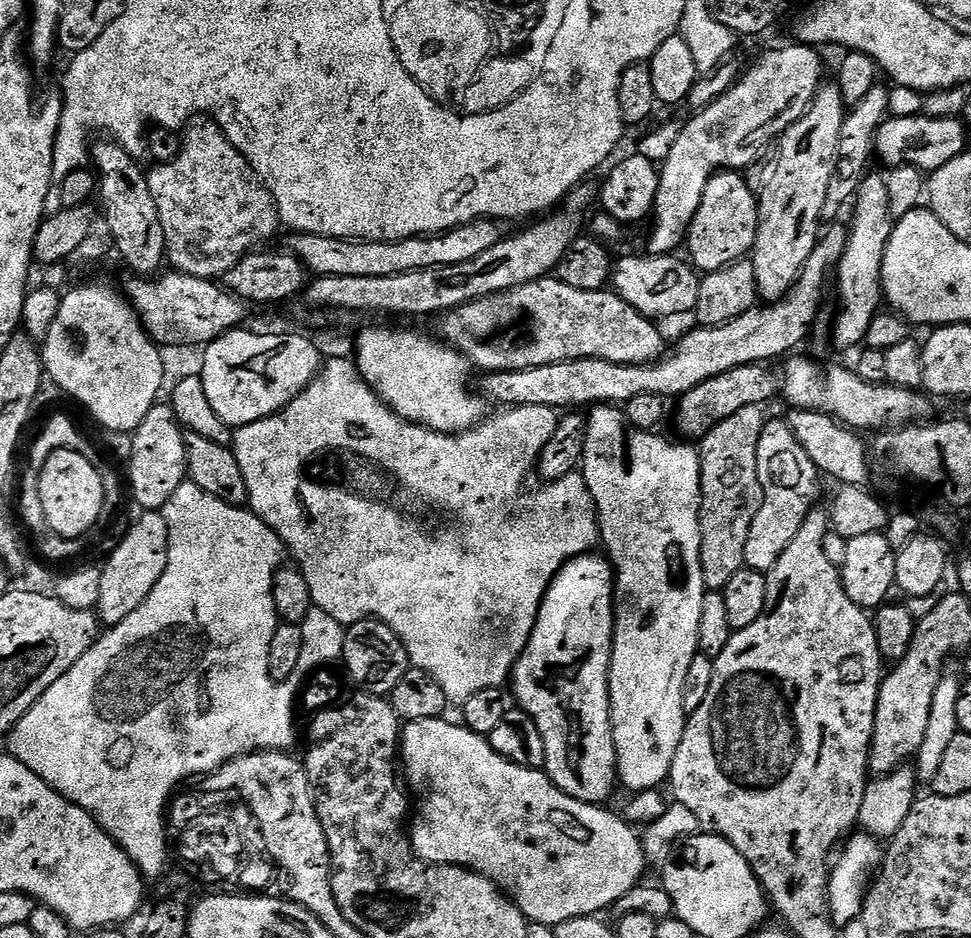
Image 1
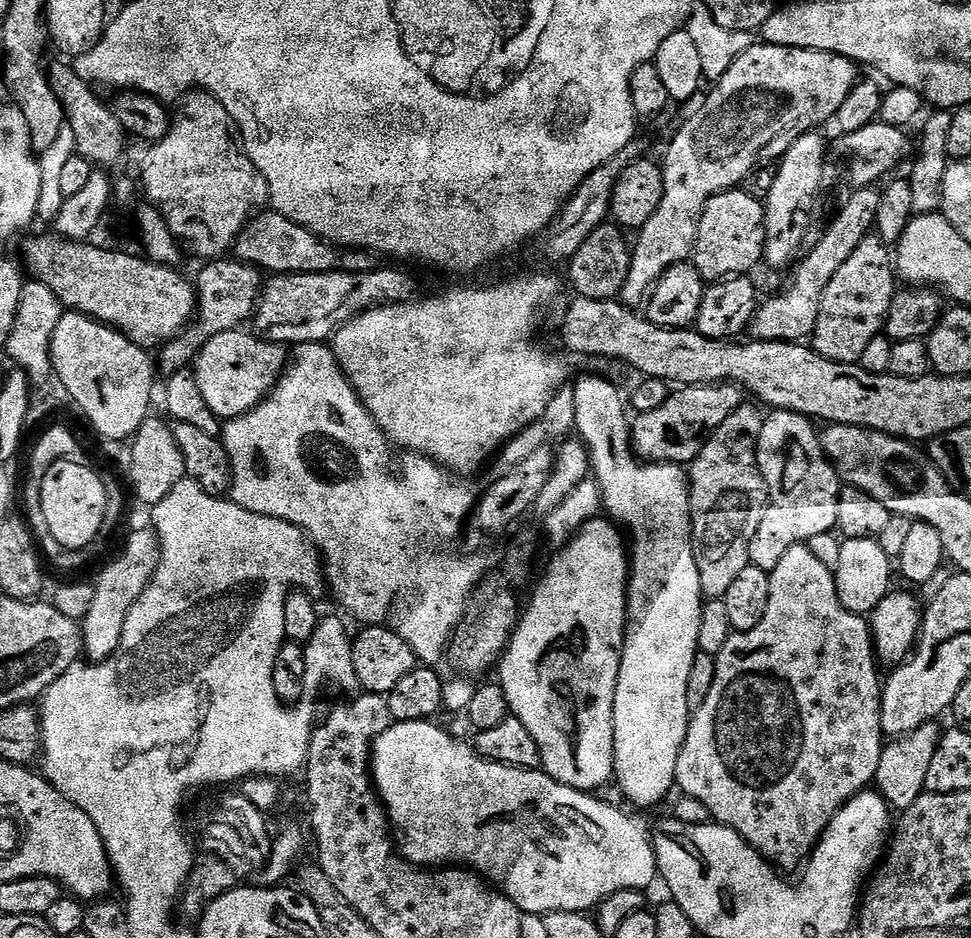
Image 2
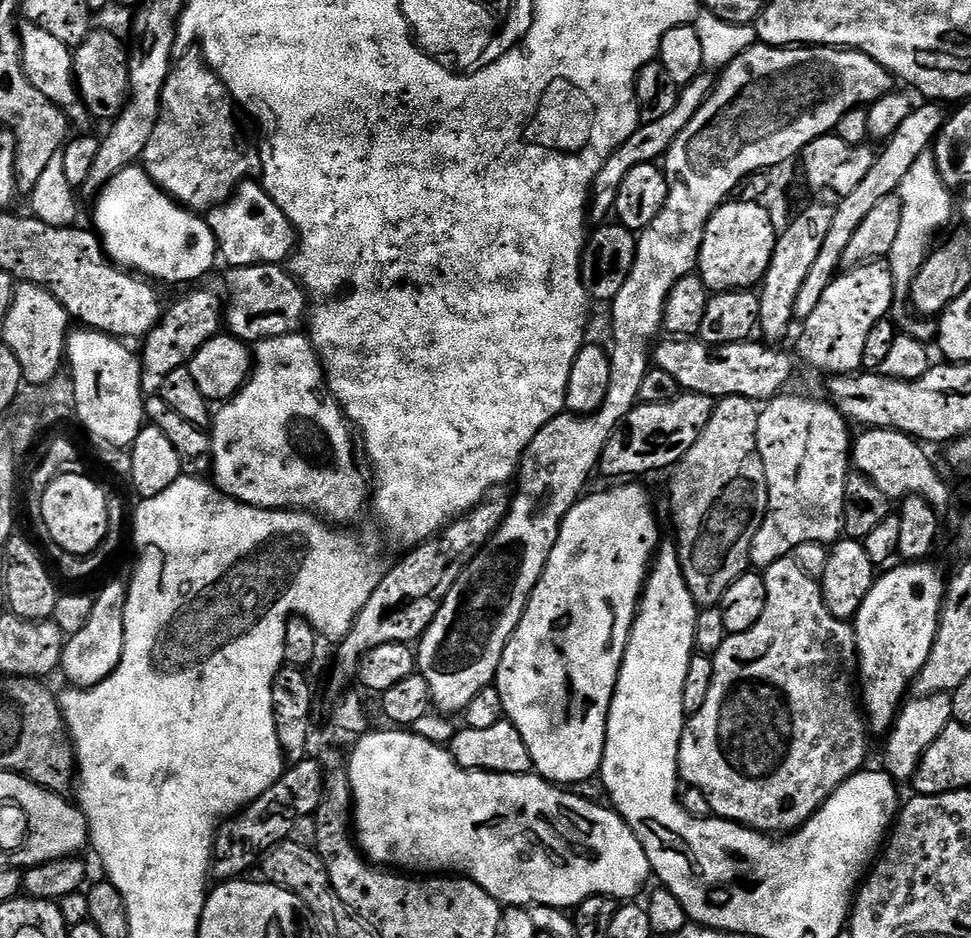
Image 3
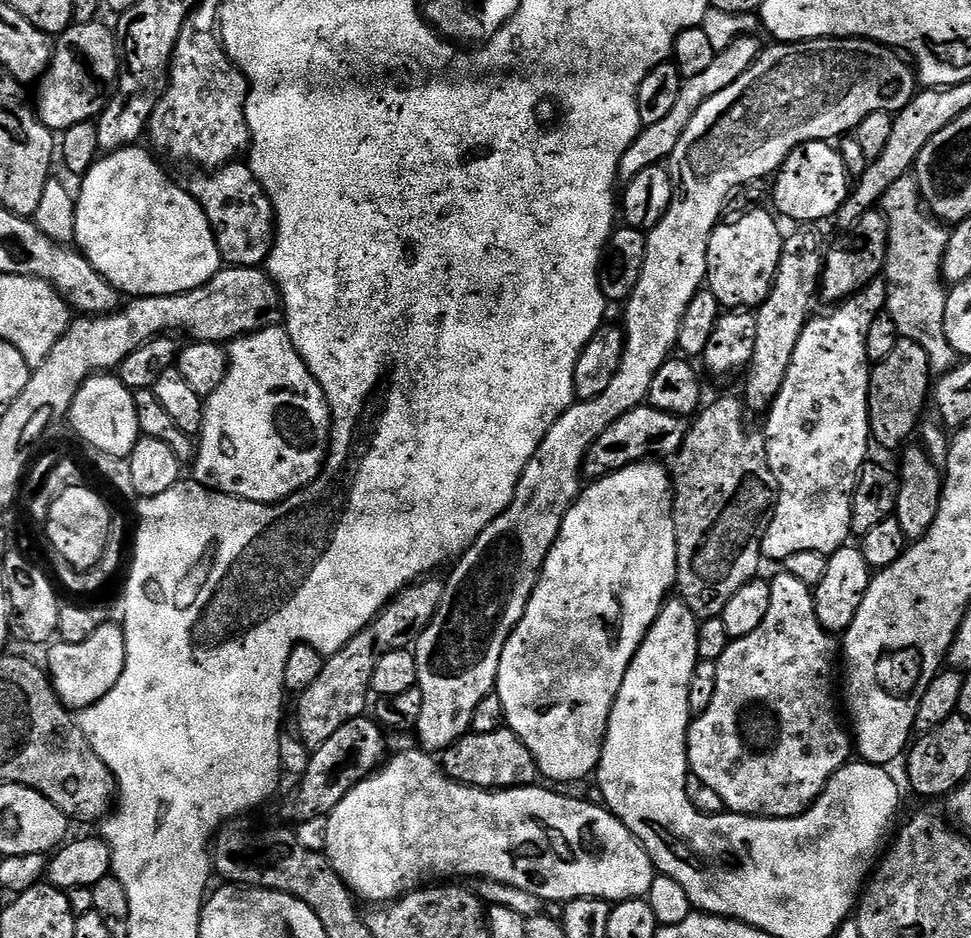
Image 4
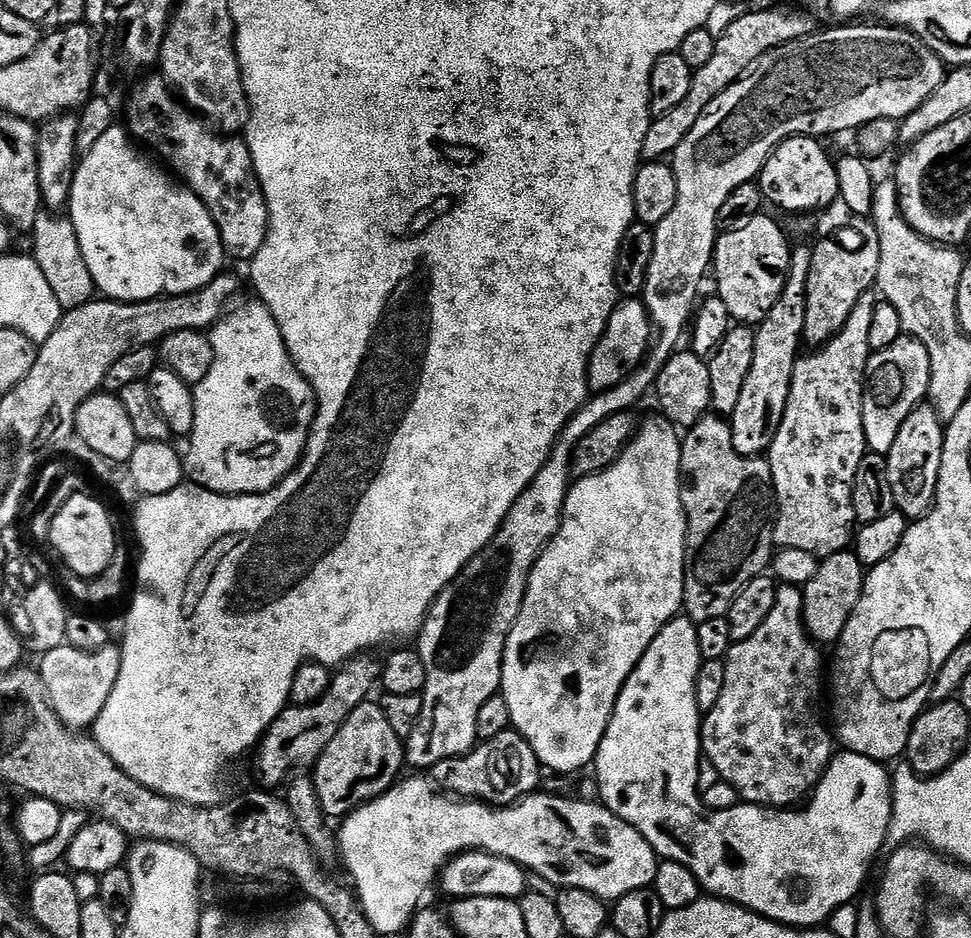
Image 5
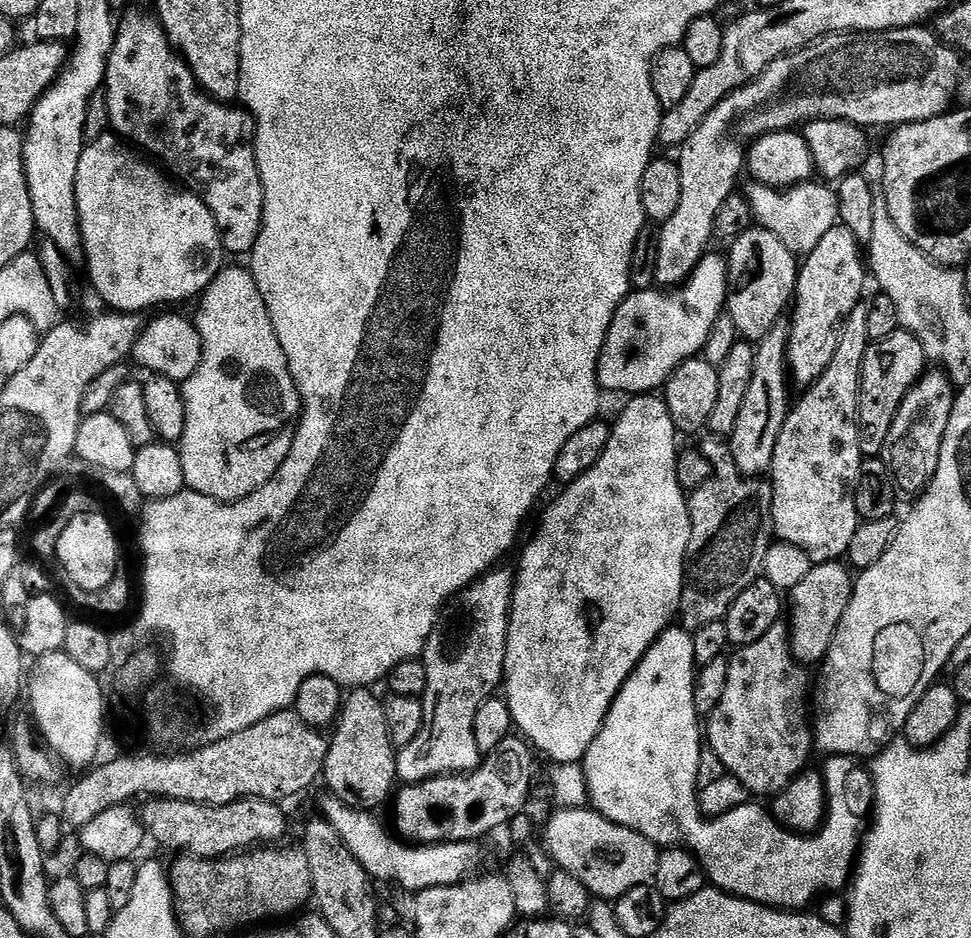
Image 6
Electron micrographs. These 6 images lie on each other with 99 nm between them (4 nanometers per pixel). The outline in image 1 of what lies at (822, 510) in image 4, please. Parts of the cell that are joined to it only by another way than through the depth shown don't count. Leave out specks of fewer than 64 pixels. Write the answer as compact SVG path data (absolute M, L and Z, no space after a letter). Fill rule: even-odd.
M876 170L869 171L857 190L855 206L856 213L852 216L853 224L850 224L848 245L834 273L834 284L836 280L836 288L840 291L840 313L836 316L832 336L840 348L859 349L867 341L870 324L876 316L881 315L880 304L882 305L884 300L884 283L880 280L882 260L894 227L887 175L879 176ZM769 419L765 423L762 438L758 442L758 470L764 501L750 526L750 538L746 538L744 563L747 567L768 574L778 558L782 558L786 546L794 542L794 534L802 530L806 518L817 507L822 474L814 462L810 462L810 454L806 454L802 442L798 442L791 426L783 419Z

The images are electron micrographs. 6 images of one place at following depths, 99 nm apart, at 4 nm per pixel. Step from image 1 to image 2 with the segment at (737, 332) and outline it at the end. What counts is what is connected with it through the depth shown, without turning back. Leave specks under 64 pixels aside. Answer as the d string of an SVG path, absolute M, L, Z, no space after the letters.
M879 187L858 188L853 196L840 208L840 213L832 220L832 225L820 236L820 241L812 248L812 253L795 265L796 273L785 292L772 296L757 307L756 316L750 325L750 336L754 340L770 342L804 342L811 337L818 326L818 316L822 310L822 298L826 294L826 286L830 286L830 278L838 274L839 268L858 250L858 246L876 226L876 215L882 195Z

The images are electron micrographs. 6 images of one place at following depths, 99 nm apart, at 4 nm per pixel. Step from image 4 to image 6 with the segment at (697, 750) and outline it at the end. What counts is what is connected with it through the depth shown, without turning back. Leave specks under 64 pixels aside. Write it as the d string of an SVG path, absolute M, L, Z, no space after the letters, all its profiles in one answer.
M781 622L770 626L758 642L750 642L750 646L736 648L731 653L728 665L730 674L726 678L726 690L722 694L722 702L712 711L706 720L706 744L712 747L714 755L727 775L738 778L742 786L753 797L775 797L795 776L809 767L808 759L814 753L814 720L810 715L810 680L809 669L794 658L790 628Z

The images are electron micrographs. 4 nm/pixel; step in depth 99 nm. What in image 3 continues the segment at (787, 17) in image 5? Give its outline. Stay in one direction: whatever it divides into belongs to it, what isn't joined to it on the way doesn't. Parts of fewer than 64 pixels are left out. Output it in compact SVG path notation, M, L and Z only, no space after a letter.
M701 74L698 78L694 78L694 82L683 85L674 110L670 110L670 114L666 114L666 118L662 118L658 122L641 124L634 134L630 134L630 138L626 138L626 142L622 146L618 146L618 150L614 150L614 154L610 154L610 158L606 158L602 170L598 170L592 183L590 216L593 221L604 222L613 215L618 198L618 186L622 186L622 178L626 178L626 174L630 174L630 170L634 170L634 166L654 164L668 155L678 134L682 134L682 130L686 130L686 126L690 126L690 118L694 118L694 114L698 114L698 110L711 96L714 80L713 77L708 76L711 75Z

